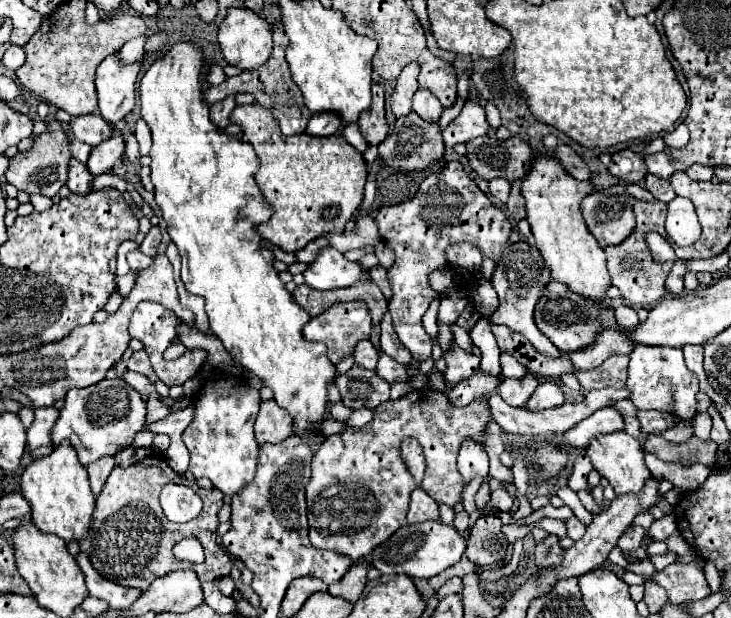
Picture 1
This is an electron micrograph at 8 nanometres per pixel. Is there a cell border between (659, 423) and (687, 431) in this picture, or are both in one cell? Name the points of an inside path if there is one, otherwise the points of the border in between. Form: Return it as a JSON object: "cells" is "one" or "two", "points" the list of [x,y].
{"cells":"two","points":[[661,435],[663,432],[665,432],[665,430],[678,426],[678,423],[680,423],[680,421]]}

